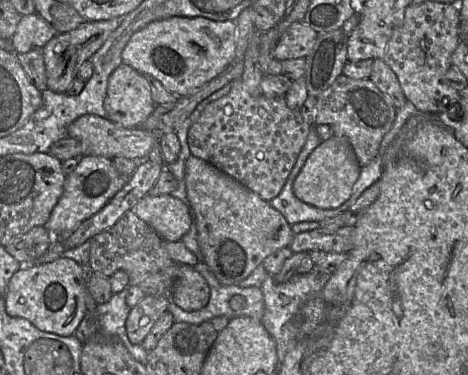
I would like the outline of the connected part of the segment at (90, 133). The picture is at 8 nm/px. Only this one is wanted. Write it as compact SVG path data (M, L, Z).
M85 114L74 120L67 131L68 137L72 137L81 143L83 155L102 156L109 159L125 157L135 161L147 159L147 156L159 139L159 134L142 128L125 128L93 114Z

